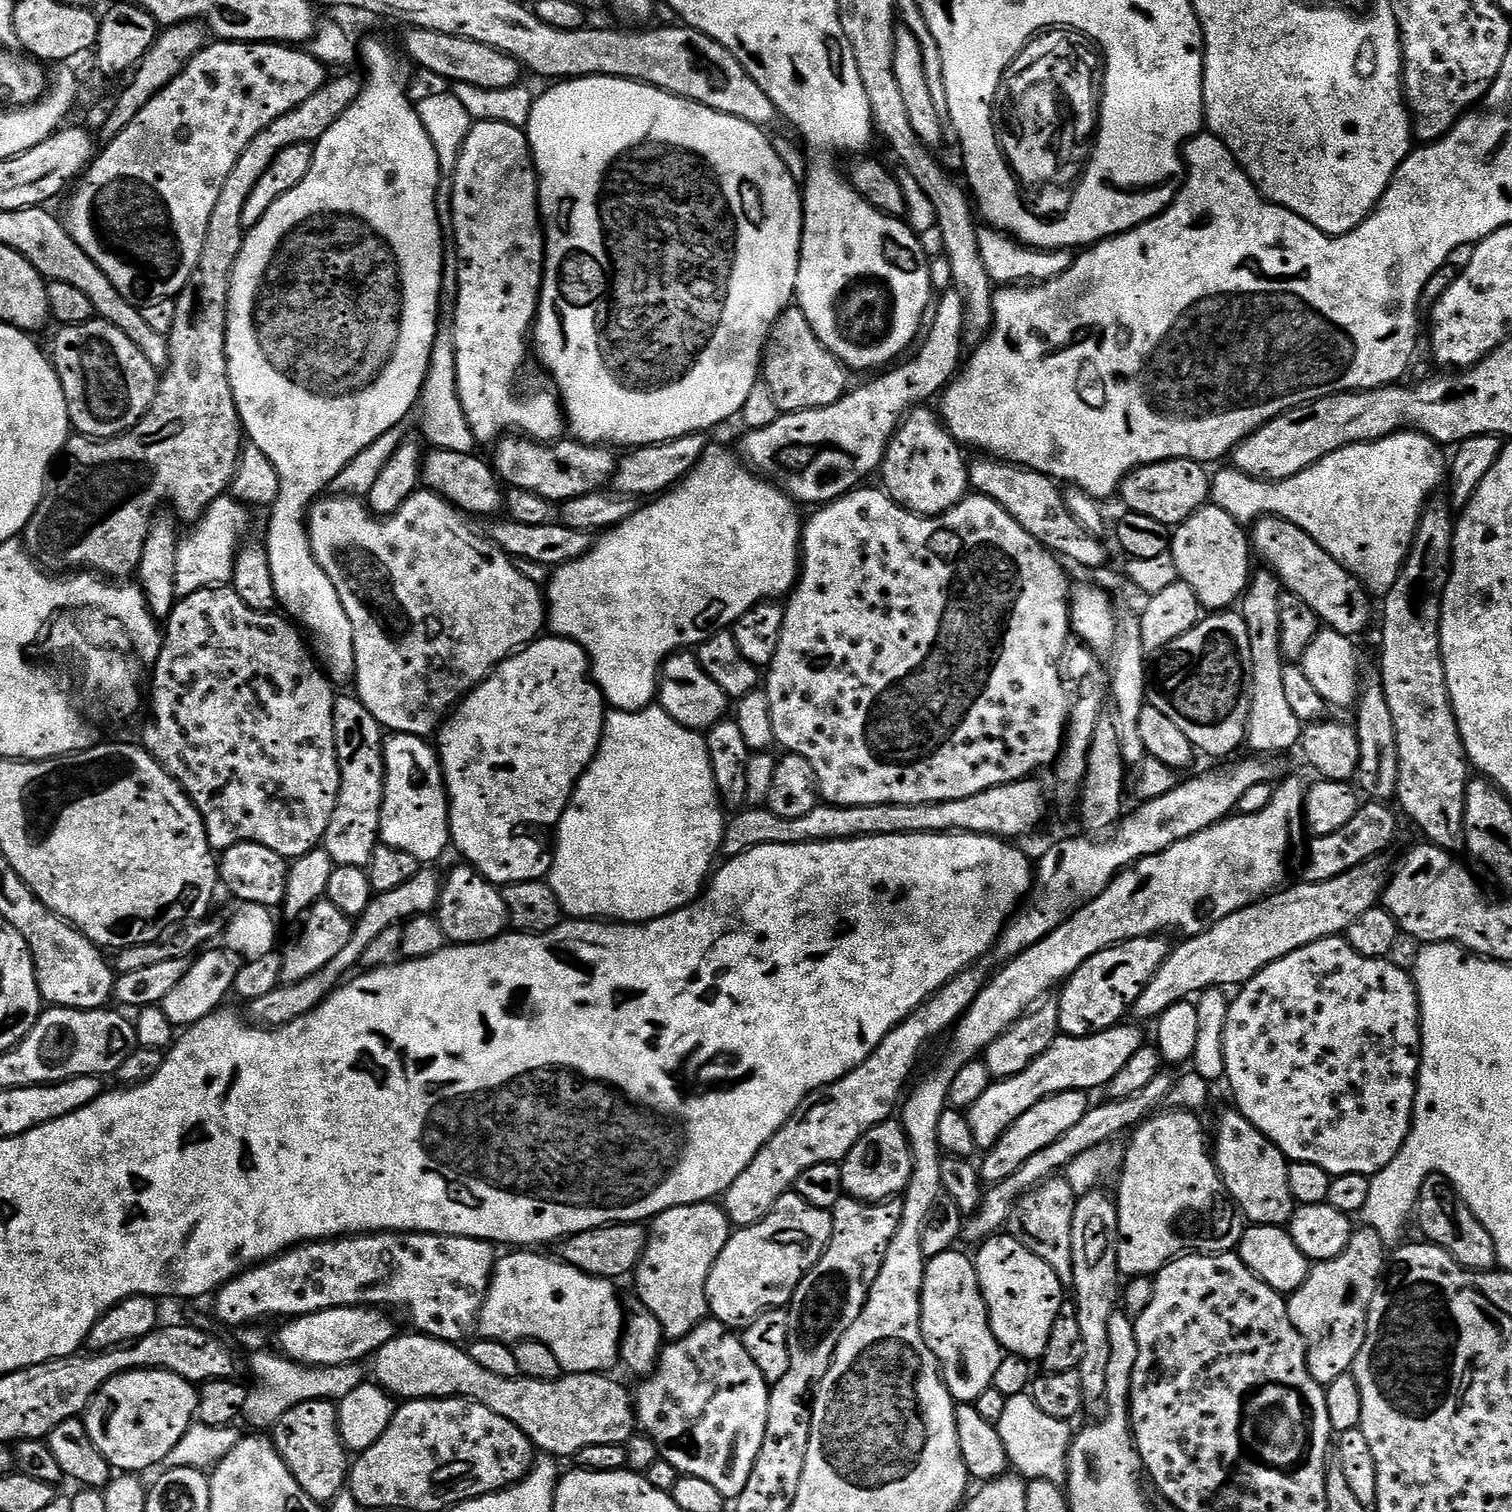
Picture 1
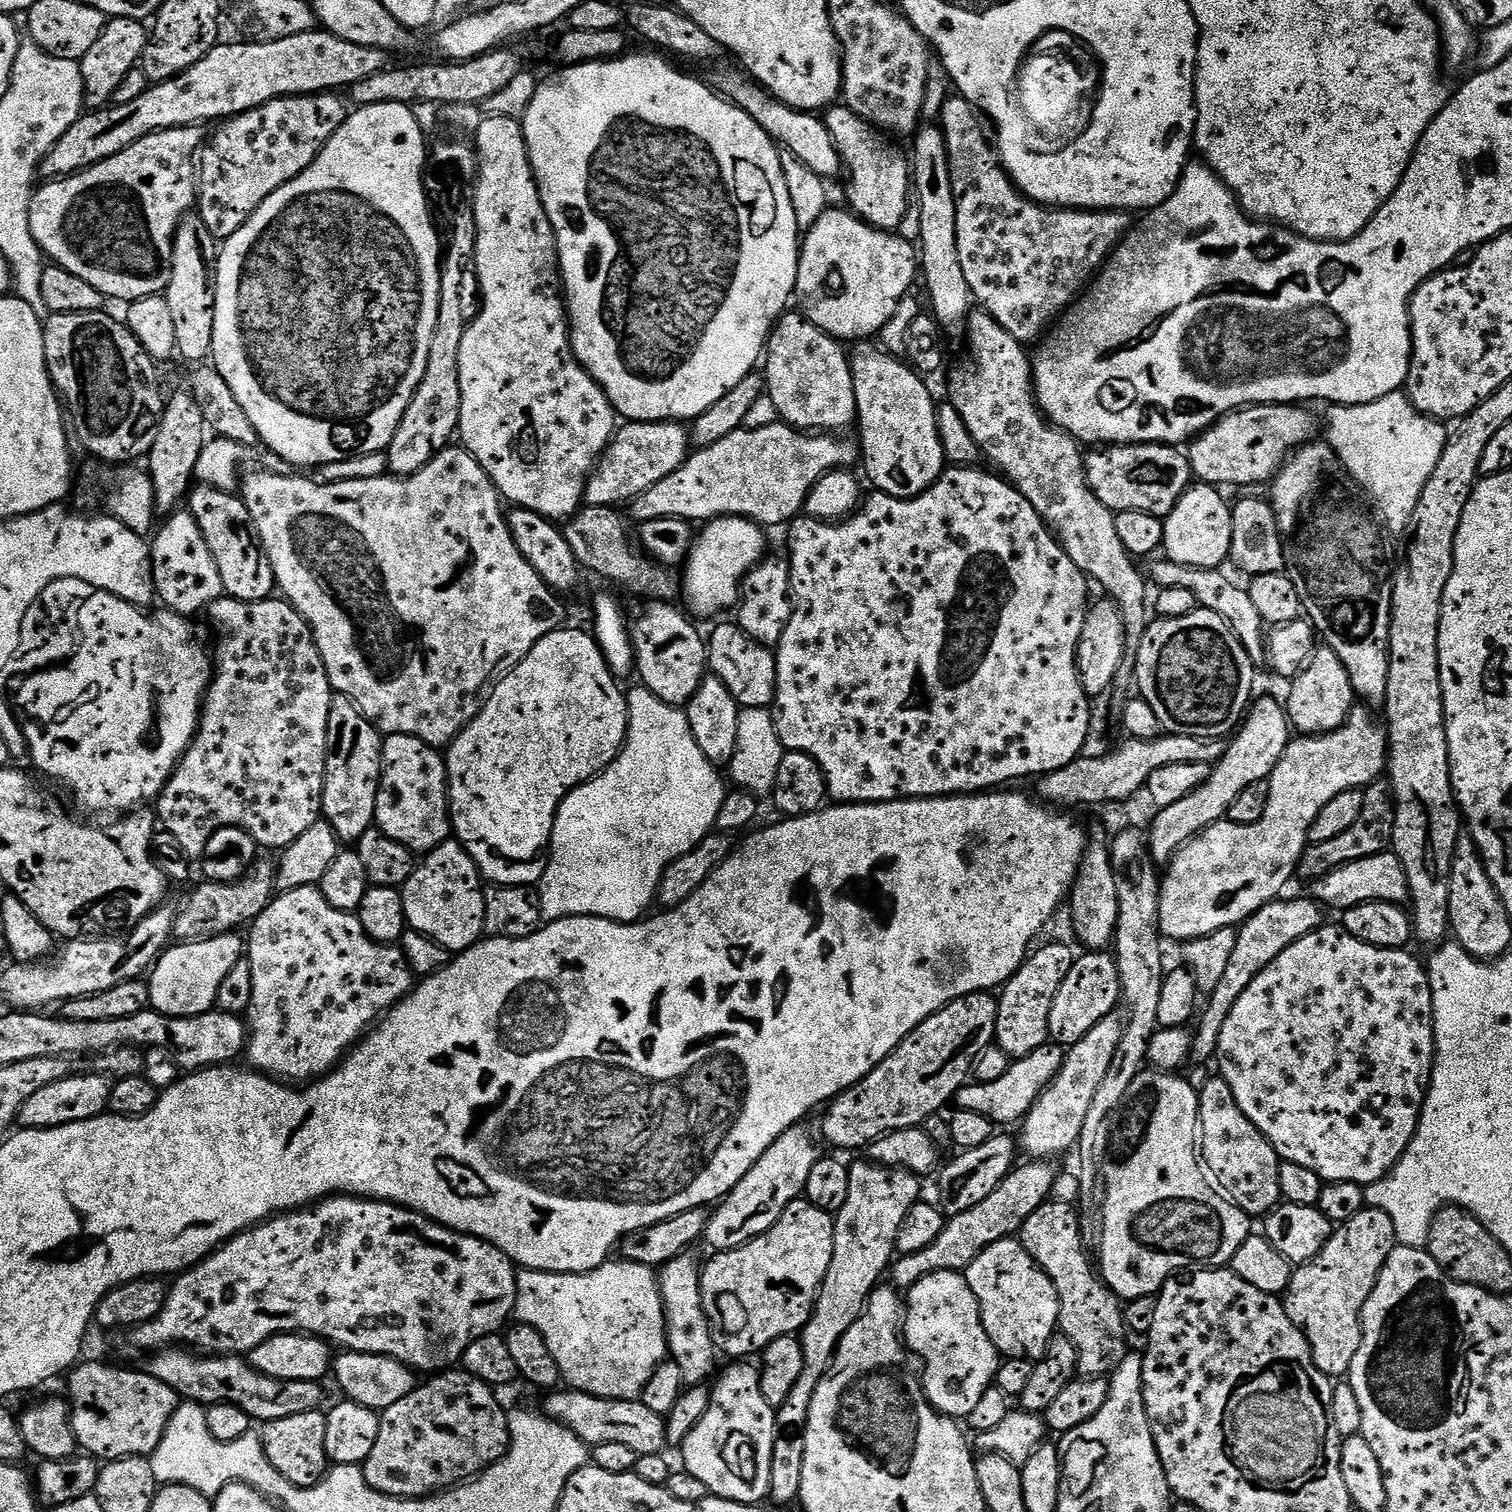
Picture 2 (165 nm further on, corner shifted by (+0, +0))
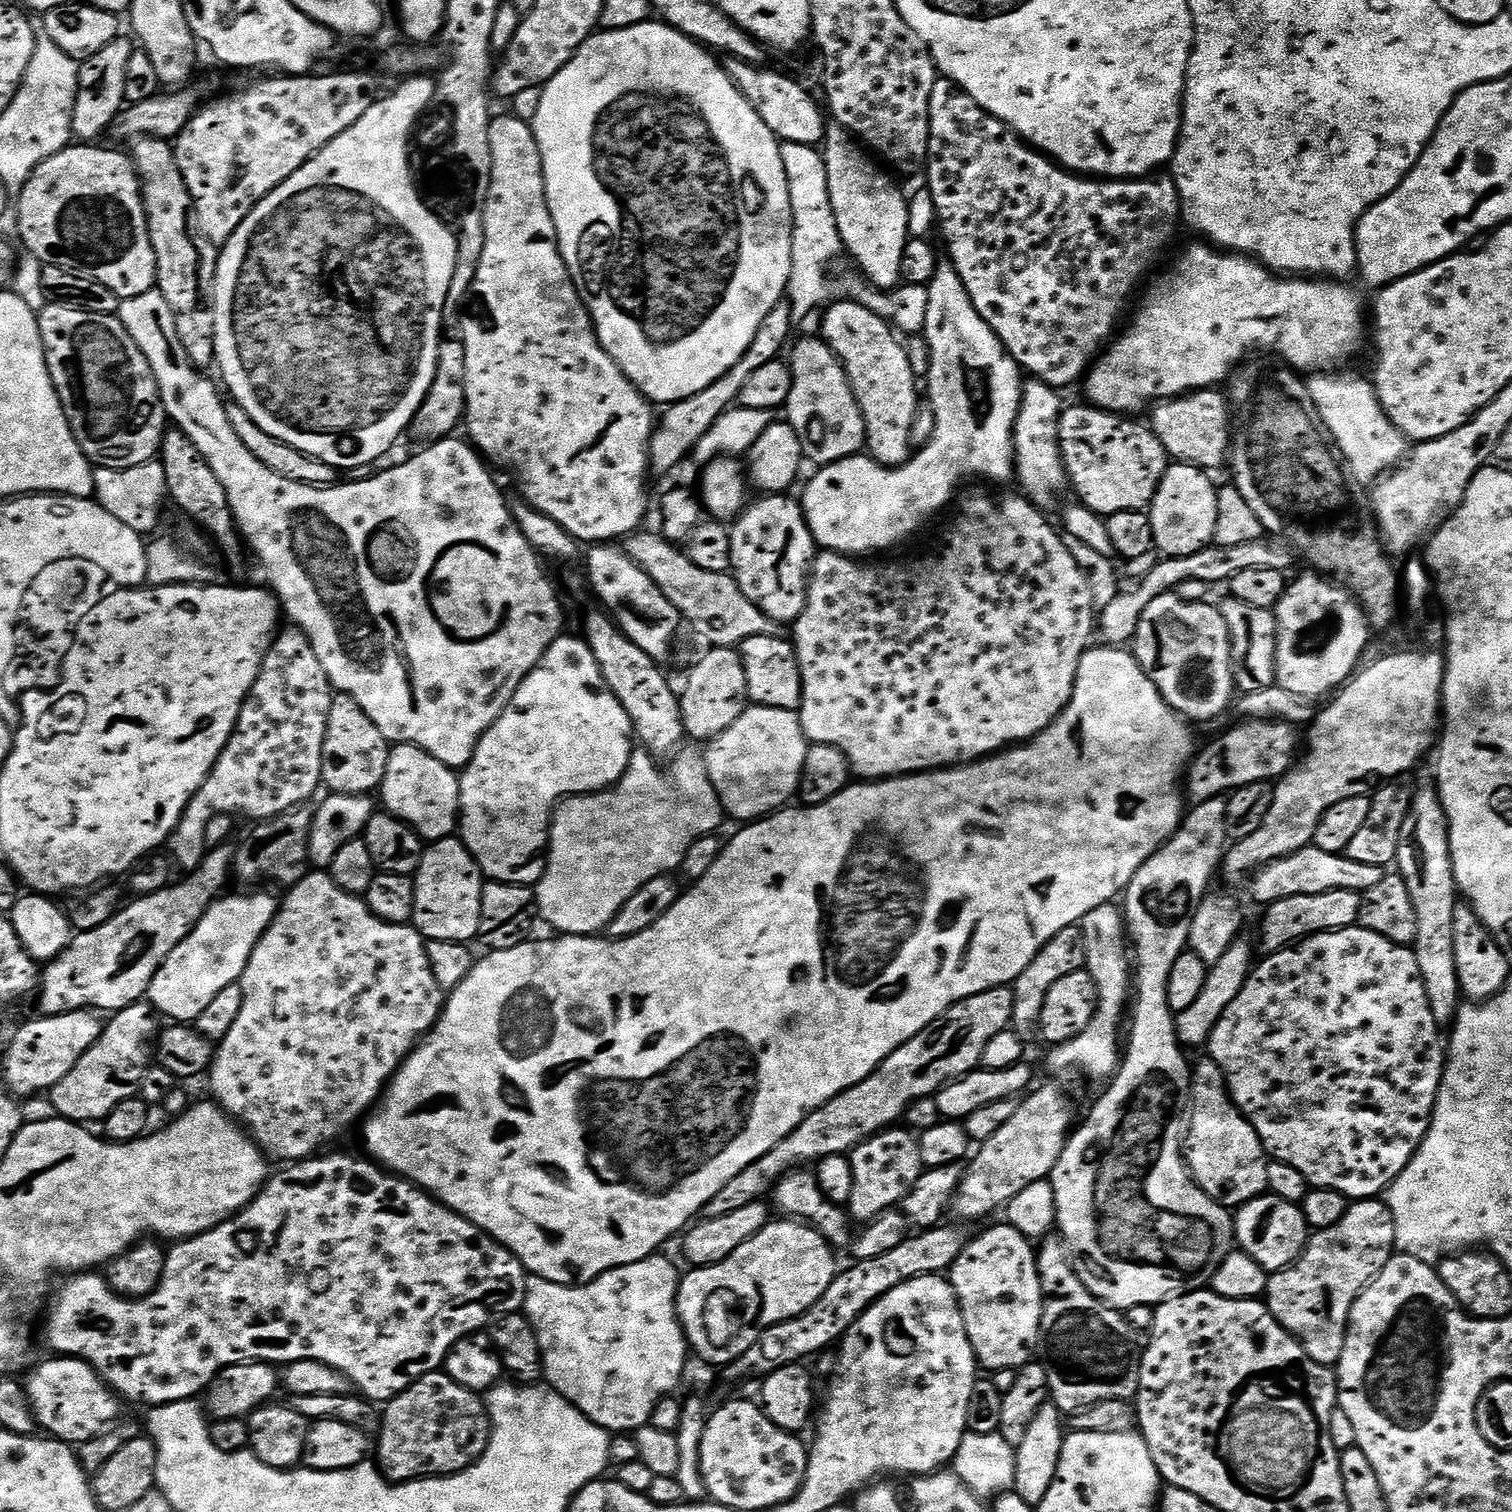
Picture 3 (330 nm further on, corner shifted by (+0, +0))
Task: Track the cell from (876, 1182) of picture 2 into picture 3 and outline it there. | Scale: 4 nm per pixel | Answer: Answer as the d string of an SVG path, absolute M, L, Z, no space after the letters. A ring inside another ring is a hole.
M893 1126L886 1132L879 1132L876 1136L863 1140L852 1149L850 1159L854 1170L854 1190L850 1190L846 1212L853 1221L860 1220L859 1222L874 1221L884 1212L903 1205L914 1182L918 1182L920 1175L926 1171L919 1139L904 1126Z

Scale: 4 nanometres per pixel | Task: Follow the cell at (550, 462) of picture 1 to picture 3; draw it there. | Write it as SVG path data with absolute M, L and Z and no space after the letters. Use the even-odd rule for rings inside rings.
M781 302L766 314L766 319L762 321L762 326L758 326L758 334L754 334L754 342L750 342L750 350L718 378L718 382L710 382L706 390L694 394L690 398L682 398L676 404L663 409L664 417L655 421L652 429L652 441L648 443L648 463L651 471L660 476L667 472L672 472L688 454L703 441L705 434L718 422L718 418L723 412L728 411L739 401L744 385L761 366L766 366L766 362L777 359L781 355L780 351L789 347L794 336L794 325L792 323L792 311L787 302Z

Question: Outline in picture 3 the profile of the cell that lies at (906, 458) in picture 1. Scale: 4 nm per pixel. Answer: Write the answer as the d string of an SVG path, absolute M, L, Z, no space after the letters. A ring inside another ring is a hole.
M852 300L827 305L823 313L822 338L844 364L862 410L867 455L887 468L897 468L914 452L910 430L914 426L914 414L922 403L921 393L920 396L916 393L916 372L892 325L871 312L865 304Z

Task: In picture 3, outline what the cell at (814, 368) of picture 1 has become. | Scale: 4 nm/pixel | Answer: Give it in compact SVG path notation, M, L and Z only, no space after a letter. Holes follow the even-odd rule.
M805 336L791 345L792 381L786 422L804 443L804 455L816 466L833 464L865 451L864 419L844 364L823 338Z

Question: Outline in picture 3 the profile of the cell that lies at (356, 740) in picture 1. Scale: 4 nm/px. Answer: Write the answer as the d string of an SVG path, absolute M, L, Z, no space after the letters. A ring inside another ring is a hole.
M343 694L333 695L330 714L326 722L326 738L322 746L323 787L332 794L354 794L367 796L375 793L386 774L386 762L390 741L370 722L366 710L354 702L354 698Z

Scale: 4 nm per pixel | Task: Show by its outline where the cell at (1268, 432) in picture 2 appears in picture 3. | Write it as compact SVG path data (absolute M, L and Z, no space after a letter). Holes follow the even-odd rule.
M1223 391L1189 392L1186 396L1175 396L1173 400L1161 400L1152 410L1152 433L1156 435L1158 442L1162 442L1173 461L1192 464L1205 470L1220 468L1223 464L1225 467L1232 441L1232 412Z

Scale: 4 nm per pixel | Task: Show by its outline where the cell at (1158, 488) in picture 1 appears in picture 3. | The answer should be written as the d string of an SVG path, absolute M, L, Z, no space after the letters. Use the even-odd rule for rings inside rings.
M1065 407L1060 414L1060 449L1071 491L1076 491L1075 499L1101 518L1113 516L1122 510L1145 511L1156 497L1158 486L1168 469L1170 457L1167 450L1162 442L1158 442L1147 423L1139 424L1136 421L1139 419L1108 412L1104 408L1087 407Z

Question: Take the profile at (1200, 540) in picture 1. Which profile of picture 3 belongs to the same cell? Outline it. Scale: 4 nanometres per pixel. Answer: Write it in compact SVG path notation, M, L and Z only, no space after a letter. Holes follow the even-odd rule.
M1179 462L1169 463L1166 474L1156 491L1156 497L1152 499L1150 505L1156 548L1165 557L1194 554L1198 550L1207 548L1209 544L1213 543L1214 526L1218 522L1218 498L1216 497L1218 488L1217 485L1212 485L1212 480L1208 476L1211 475L1205 469L1196 468L1192 464L1181 464Z

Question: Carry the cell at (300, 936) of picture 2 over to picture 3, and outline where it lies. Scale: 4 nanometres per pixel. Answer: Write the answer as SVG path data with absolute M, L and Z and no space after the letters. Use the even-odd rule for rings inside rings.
M309 871L302 882L287 889L285 896L288 897L279 901L276 916L262 934L258 946L254 946L254 954L250 954L250 962L246 962L246 970L240 975L238 983L242 990L242 1011L234 1021L234 1026L230 1026L230 1034L226 1034L226 1038L215 1045L212 1067L206 1073L206 1081L212 1087L211 1099L247 1129L265 1156L273 1161L299 1162L327 1149L324 1148L327 1144L334 1143L355 1126L356 1119L358 1124L361 1118L371 1113L383 1097L392 1075L438 1022L440 1013L444 1011L446 992L438 986L434 970L430 970L426 941L415 927L411 923L391 924L374 915L364 898L342 890L327 871Z

